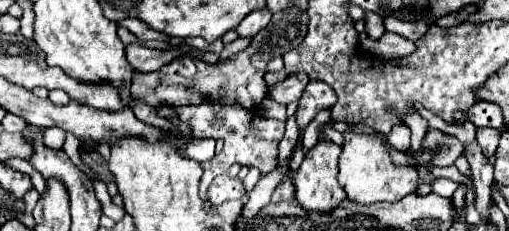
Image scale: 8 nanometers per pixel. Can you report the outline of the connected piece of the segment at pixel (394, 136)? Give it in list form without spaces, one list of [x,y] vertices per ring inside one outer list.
[[[396,125],[388,135],[364,135],[354,131],[344,131],[344,145],[340,155],[340,173],[338,181],[346,191],[348,199],[370,205],[378,201],[400,201],[404,195],[410,195],[418,187],[416,167],[400,167],[390,159],[390,149],[406,153],[410,149],[410,129],[406,125]]]

